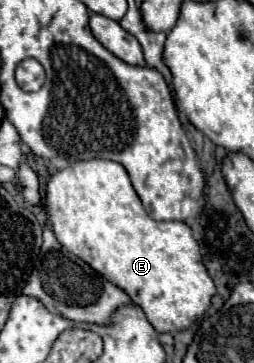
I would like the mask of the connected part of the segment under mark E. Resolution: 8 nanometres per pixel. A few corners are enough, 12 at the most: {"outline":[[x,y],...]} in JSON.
{"outline":[[128,172],[48,176],[56,240],[138,304],[188,328],[216,286],[184,222],[152,220]]}

